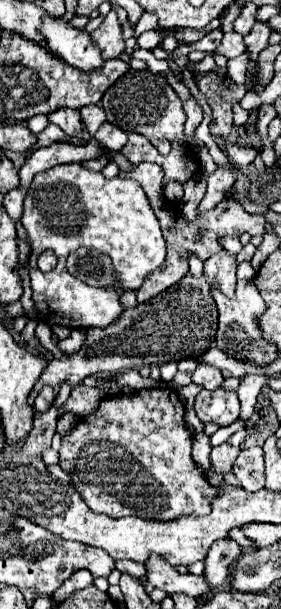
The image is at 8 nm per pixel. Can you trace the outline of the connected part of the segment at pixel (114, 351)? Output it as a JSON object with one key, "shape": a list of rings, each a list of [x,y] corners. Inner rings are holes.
{"shape":[[[192,274],[184,276],[172,288],[160,292],[160,296],[150,298],[148,302],[142,302],[142,304],[138,304],[132,310],[124,310],[120,314],[120,320],[116,320],[116,324],[112,324],[112,328],[88,328],[84,346],[76,354],[72,354],[72,356],[68,356],[59,350],[57,343],[52,339],[51,326],[47,322],[41,321],[35,331],[36,337],[39,339],[41,345],[52,353],[55,358],[52,358],[48,362],[48,366],[40,374],[38,382],[34,384],[34,388],[32,388],[28,397],[28,403],[32,407],[34,406],[34,400],[38,396],[38,392],[46,384],[50,384],[50,386],[62,386],[64,382],[68,382],[74,388],[74,386],[78,386],[88,376],[110,376],[110,374],[118,374],[118,372],[132,370],[132,368],[138,370],[142,366],[154,366],[154,364],[162,366],[162,364],[178,362],[178,360],[184,360],[184,358],[196,358],[198,360],[198,358],[202,358],[204,350],[208,350],[208,348],[214,346],[216,328],[218,328],[218,310],[216,310],[214,298],[210,294],[208,282],[204,280],[204,276],[194,278]]]}

